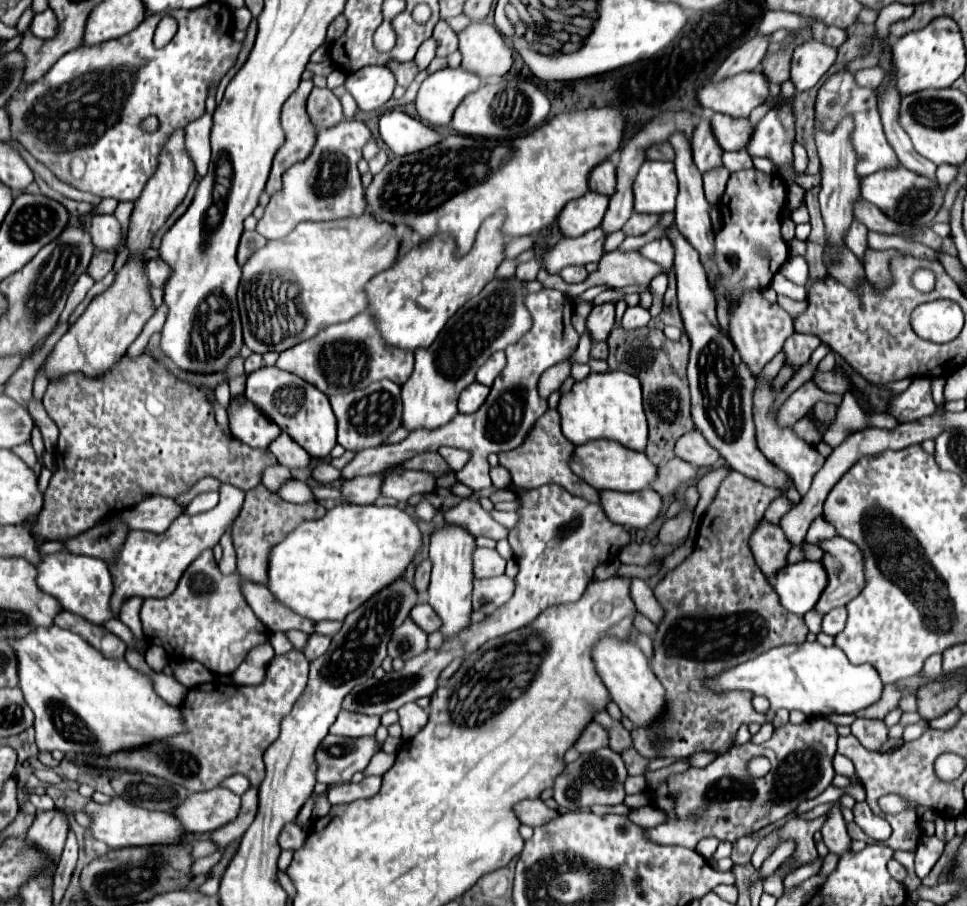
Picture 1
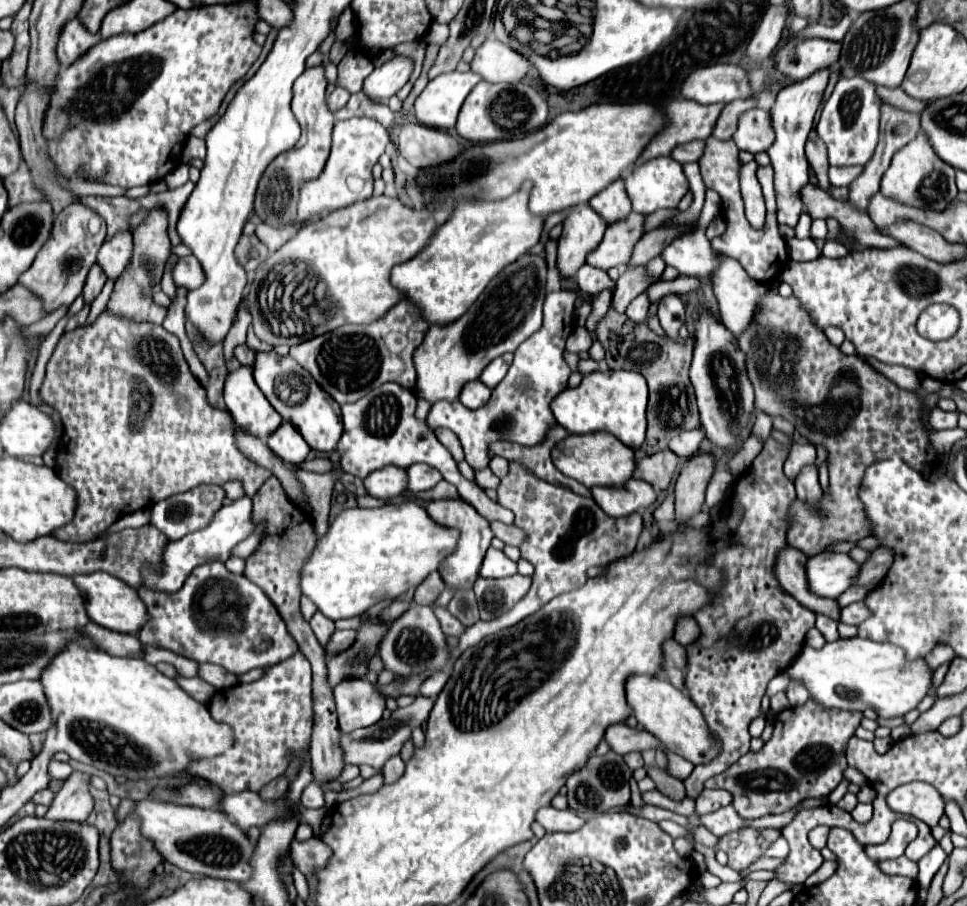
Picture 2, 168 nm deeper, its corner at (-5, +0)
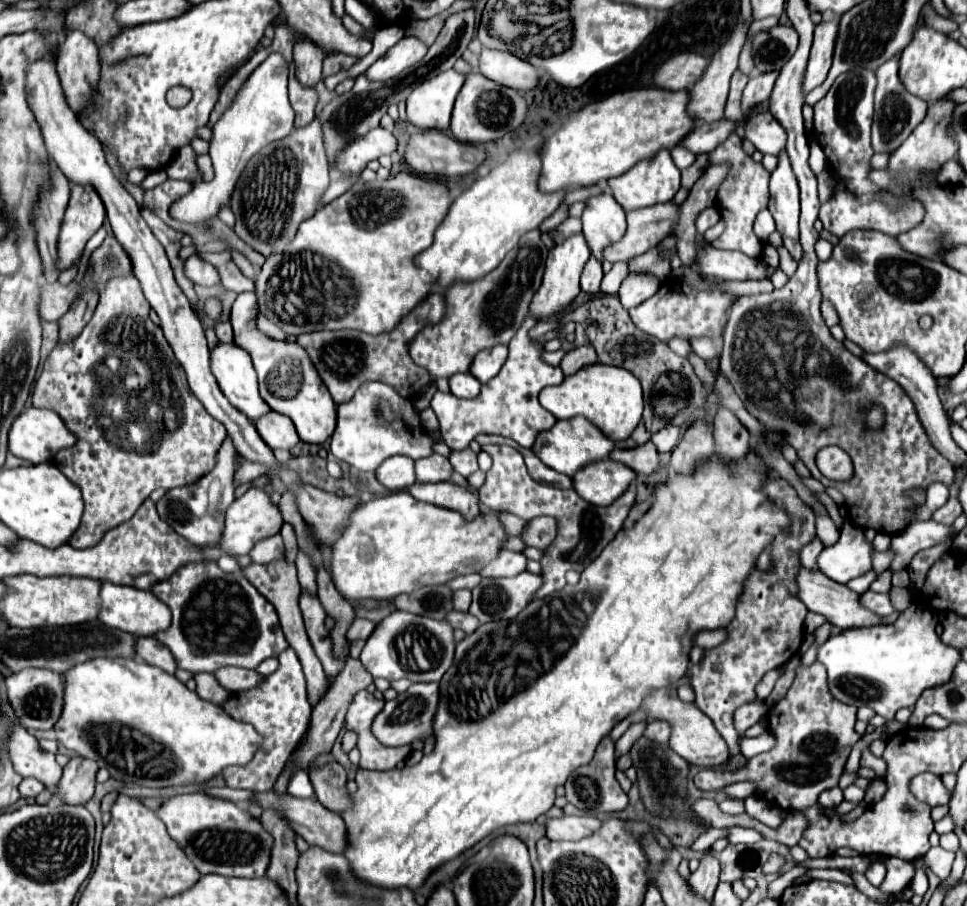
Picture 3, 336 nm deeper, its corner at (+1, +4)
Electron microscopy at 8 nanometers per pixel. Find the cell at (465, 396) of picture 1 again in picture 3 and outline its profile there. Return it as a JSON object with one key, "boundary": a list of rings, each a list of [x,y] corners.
{"boundary":[[[459,373],[459,375],[451,375],[449,387],[451,387],[451,393],[453,393],[455,397],[473,399],[473,397],[479,395],[481,383],[479,383],[473,375],[469,375],[469,373]]]}

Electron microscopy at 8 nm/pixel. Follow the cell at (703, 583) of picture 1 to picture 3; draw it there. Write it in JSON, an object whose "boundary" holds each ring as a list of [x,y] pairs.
{"boundary":[[[771,479],[769,483],[765,483],[765,493],[769,499],[777,501],[793,519],[793,525],[789,529],[785,529],[783,533],[777,535],[775,543],[771,545],[771,557],[775,561],[775,567],[773,571],[759,571],[755,569],[749,579],[745,581],[745,591],[737,603],[737,615],[735,619],[729,623],[727,627],[727,641],[715,649],[707,649],[705,651],[705,659],[697,665],[691,665],[689,667],[689,677],[691,677],[691,687],[697,695],[695,699],[695,705],[713,721],[713,725],[717,727],[717,731],[721,733],[721,737],[727,741],[729,749],[731,749],[731,755],[737,755],[739,753],[739,745],[737,745],[737,739],[739,739],[739,733],[735,731],[733,727],[733,713],[737,707],[741,707],[743,703],[749,703],[749,701],[755,701],[757,695],[755,695],[755,685],[761,681],[761,677],[771,671],[771,669],[777,669],[781,665],[785,665],[785,659],[791,659],[799,647],[801,647],[801,627],[803,627],[803,619],[807,615],[807,607],[803,607],[803,603],[799,603],[799,597],[797,597],[797,587],[795,587],[795,575],[799,573],[799,551],[801,547],[805,547],[807,543],[811,543],[811,539],[815,539],[815,513],[797,497],[795,489],[783,481],[783,479]]]}

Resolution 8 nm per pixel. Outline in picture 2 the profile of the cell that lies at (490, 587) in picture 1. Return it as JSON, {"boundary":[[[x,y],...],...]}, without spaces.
{"boundary":[[[519,573],[511,575],[511,577],[503,577],[503,579],[479,577],[475,581],[473,591],[475,591],[477,603],[479,603],[481,619],[489,621],[489,619],[503,615],[519,599],[525,597],[529,587],[531,587],[531,577],[523,577]]]}

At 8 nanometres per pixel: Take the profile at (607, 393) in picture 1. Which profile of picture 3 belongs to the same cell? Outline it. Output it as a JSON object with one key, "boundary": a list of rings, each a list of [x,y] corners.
{"boundary":[[[601,363],[587,365],[575,375],[565,377],[561,385],[543,389],[539,393],[539,403],[557,419],[571,419],[575,415],[583,415],[611,441],[627,439],[637,427],[643,413],[643,393],[639,379],[635,379],[635,375],[631,375],[623,367],[611,367]]]}

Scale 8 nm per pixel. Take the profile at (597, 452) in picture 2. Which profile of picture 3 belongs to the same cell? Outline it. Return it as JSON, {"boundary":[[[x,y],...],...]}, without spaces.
{"boundary":[[[573,417],[573,419],[557,421],[555,427],[547,429],[547,431],[541,431],[539,439],[535,439],[535,445],[531,447],[531,451],[547,467],[573,477],[581,467],[585,467],[585,465],[589,465],[593,461],[607,459],[613,447],[615,447],[615,443],[611,439],[607,439],[593,423],[589,423],[585,417]]]}

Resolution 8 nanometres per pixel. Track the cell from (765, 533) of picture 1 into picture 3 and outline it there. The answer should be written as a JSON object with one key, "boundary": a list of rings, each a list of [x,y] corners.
{"boundary":[[[801,567],[799,577],[797,577],[797,585],[799,585],[799,599],[807,605],[807,609],[825,615],[827,621],[841,631],[847,629],[847,627],[871,627],[871,625],[881,625],[883,623],[881,615],[875,615],[873,611],[867,611],[867,607],[863,607],[859,603],[861,595],[851,591],[847,585],[841,585],[841,583],[835,583],[835,581],[827,579],[827,575],[823,575],[819,571],[809,571],[809,569]]]}

